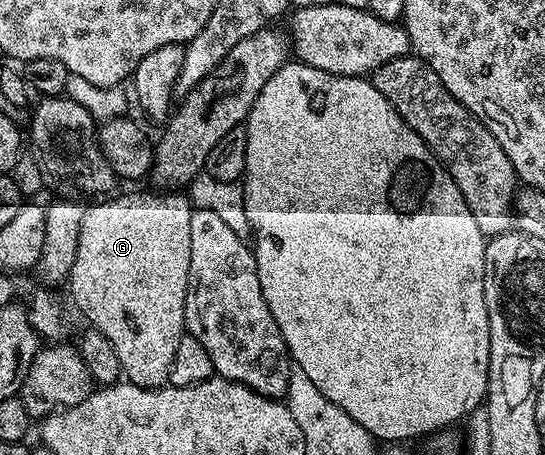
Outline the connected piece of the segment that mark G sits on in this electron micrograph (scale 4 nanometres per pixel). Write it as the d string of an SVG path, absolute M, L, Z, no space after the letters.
M133 191L130 195L114 194L94 202L97 203L94 207L84 208L83 221L79 225L79 245L75 249L75 265L71 265L67 288L74 305L85 311L95 330L111 341L115 354L119 356L124 378L140 387L163 387L169 382L175 349L179 349L179 341L186 334L185 302L191 269L191 217L195 208L188 194L149 191Z

